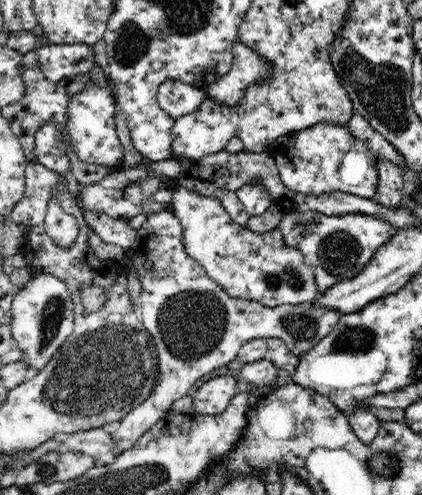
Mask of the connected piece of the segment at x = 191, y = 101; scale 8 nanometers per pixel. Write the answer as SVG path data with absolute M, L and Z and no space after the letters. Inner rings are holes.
M176 79L164 80L157 90L159 105L175 119L196 112L206 98L205 89L194 88Z

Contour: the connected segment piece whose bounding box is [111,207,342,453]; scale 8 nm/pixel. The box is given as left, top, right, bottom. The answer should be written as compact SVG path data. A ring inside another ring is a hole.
M166 207L160 212L147 214L146 221L137 230L135 241L126 250L127 253L131 253L129 258L134 261L136 272L138 272L142 283L139 312L142 325L150 333L152 343L158 351L158 376L148 398L120 421L120 426L111 434L112 441L120 453L132 448L140 435L155 426L156 422L159 422L164 414L170 411L174 401L186 396L188 390L202 376L206 376L212 370L228 365L232 360L235 360L240 348L246 342L250 342L254 338L266 340L278 338L287 345L291 355L299 359L302 354L312 350L322 338L331 334L331 330L342 316L338 310L317 308L317 306L311 306L310 303L269 308L268 306L261 306L254 300L243 300L229 296L216 282L213 282L196 259L189 257L184 252L183 232L180 219L170 207Z

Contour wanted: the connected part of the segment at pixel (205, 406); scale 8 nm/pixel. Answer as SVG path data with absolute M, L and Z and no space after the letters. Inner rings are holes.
M232 375L217 376L203 383L194 395L195 415L223 414L232 397L236 394L236 377Z

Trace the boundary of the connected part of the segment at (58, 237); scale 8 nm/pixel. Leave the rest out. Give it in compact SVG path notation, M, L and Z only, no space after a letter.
M56 195L49 196L44 228L52 237L52 241L64 248L68 248L77 241L79 224L74 216L62 209Z

